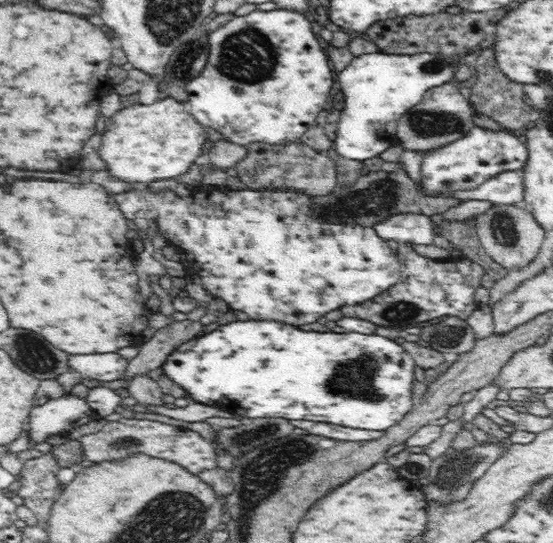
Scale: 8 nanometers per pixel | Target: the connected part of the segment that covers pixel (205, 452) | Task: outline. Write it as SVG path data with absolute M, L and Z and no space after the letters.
M122 418L111 421L96 433L84 434L79 441L82 443L83 457L95 464L144 454L182 465L196 476L213 469L217 464L217 455L211 441L195 431L152 420Z

